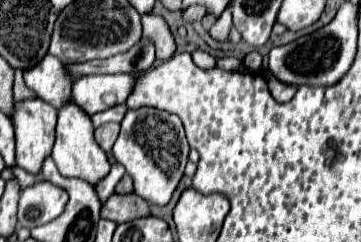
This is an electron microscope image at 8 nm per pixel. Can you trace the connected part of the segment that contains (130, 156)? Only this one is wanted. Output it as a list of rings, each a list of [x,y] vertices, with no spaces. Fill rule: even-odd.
[[[157,108],[127,110],[121,122],[121,134],[113,146],[113,156],[125,166],[127,174],[133,178],[135,194],[151,204],[165,206],[183,176],[189,156],[189,144],[185,140],[185,130],[179,116]]]

